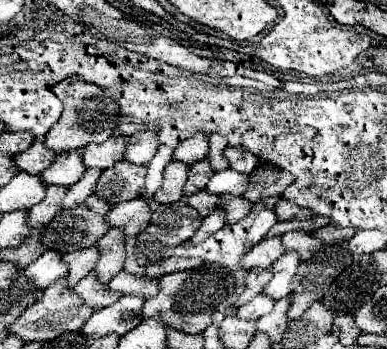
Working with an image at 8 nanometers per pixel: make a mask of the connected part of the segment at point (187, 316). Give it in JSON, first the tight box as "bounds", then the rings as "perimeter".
{"bounds":[143,265,237,333],"perimeter":[[[203,265],[191,271],[177,271],[163,275],[159,281],[159,293],[155,297],[149,297],[143,305],[143,317],[153,317],[155,313],[161,313],[163,321],[173,327],[181,329],[183,333],[203,333],[213,323],[213,313],[219,305],[227,303],[227,299],[237,289],[235,275],[223,267],[223,265]]]}

